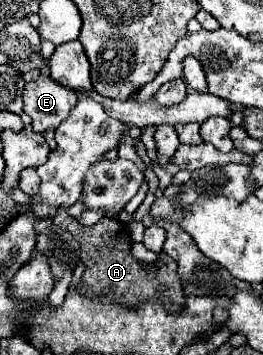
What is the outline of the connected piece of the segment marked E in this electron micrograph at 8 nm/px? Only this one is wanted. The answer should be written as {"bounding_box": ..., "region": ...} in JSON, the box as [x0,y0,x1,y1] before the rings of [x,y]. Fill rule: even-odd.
{"bounding_box":[23,77,77,133],"region":[[[39,77],[23,89],[23,111],[31,117],[31,127],[35,133],[57,129],[57,125],[69,117],[75,101],[77,93],[59,85],[51,77]]]}

